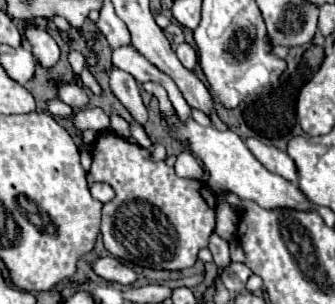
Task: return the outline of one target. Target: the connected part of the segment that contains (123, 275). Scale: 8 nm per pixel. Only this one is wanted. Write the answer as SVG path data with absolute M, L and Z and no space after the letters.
M106 256L106 258L100 258L98 262L94 262L94 270L104 280L118 282L118 284L124 284L124 286L134 284L136 278L138 278L138 274L132 268L124 266L120 260L116 260L112 256Z

